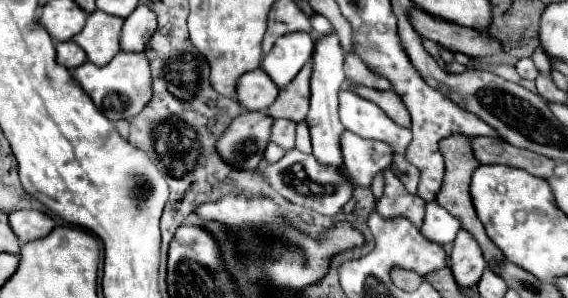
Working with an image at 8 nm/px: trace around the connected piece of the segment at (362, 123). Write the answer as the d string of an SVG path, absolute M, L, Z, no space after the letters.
M343 89L339 91L339 117L341 117L341 123L345 125L345 129L349 129L351 133L363 137L363 139L375 139L375 141L383 141L387 143L389 147L393 147L393 165L399 169L399 179L401 183L405 185L407 191L411 191L413 195L417 195L417 185L419 185L419 169L413 167L411 163L407 163L405 159L405 151L411 143L411 131L405 129L405 127L399 127L397 123L393 123L381 107L377 107L375 103L359 97L357 93L349 91L349 89Z

